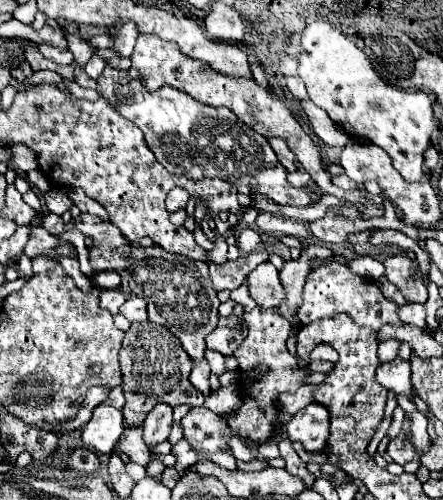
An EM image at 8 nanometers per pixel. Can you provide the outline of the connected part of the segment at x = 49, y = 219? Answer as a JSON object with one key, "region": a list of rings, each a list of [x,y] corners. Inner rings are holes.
{"region":[[[52,212],[44,214],[44,216],[40,218],[40,224],[42,224],[52,236],[60,236],[60,234],[64,232],[64,222],[62,222],[62,218],[60,218],[58,214],[52,214]]]}

